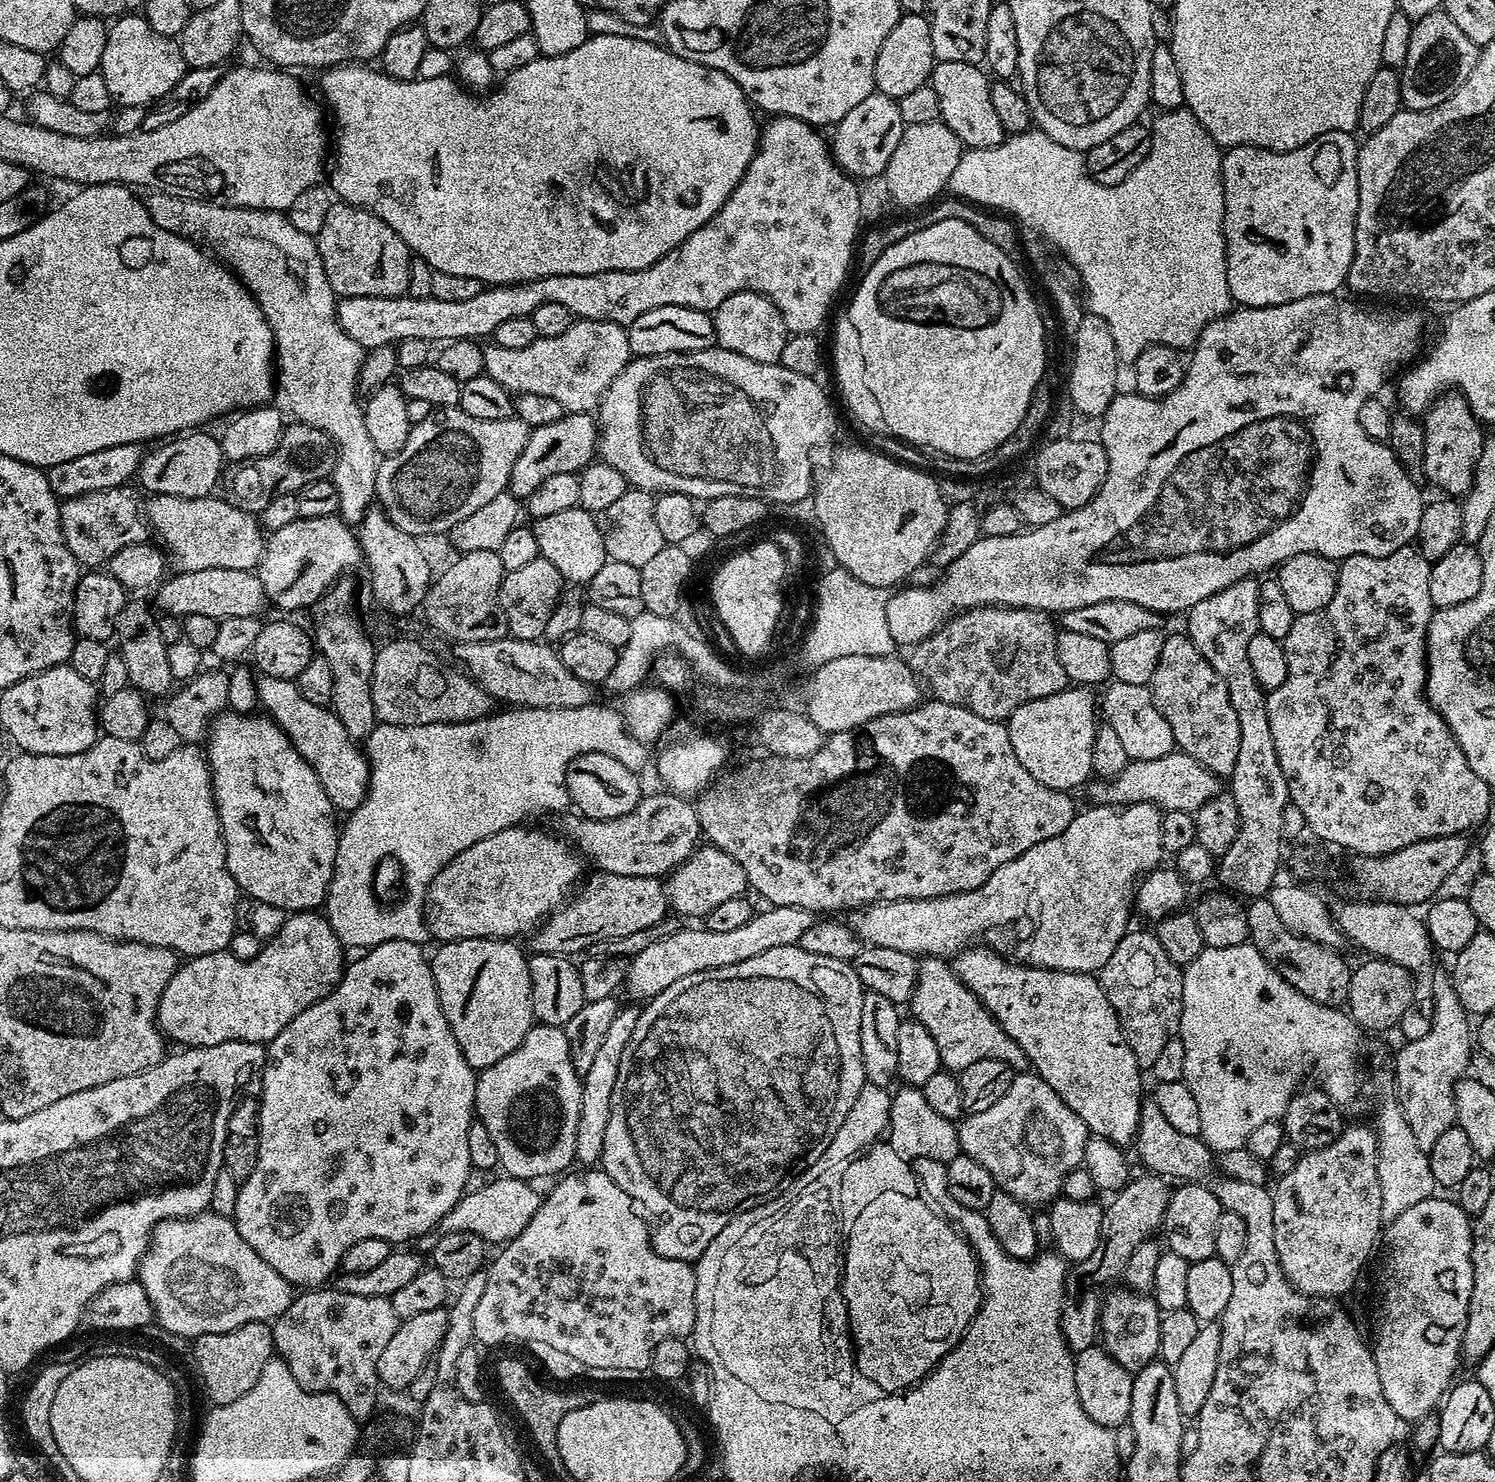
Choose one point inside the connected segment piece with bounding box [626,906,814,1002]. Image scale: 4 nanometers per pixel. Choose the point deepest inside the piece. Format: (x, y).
(689, 950)

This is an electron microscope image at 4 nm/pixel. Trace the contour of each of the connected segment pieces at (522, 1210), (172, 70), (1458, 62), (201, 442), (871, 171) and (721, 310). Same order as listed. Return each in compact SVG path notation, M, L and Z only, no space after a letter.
M503 1178L504 1180L489 1179L489 1182L483 1190L477 1190L475 1194L465 1192L462 1199L442 1218L438 1226L441 1233L457 1232L466 1230L470 1234L478 1234L478 1238L484 1240L485 1245L503 1246L512 1240L522 1230L526 1230L526 1222L534 1218L542 1199L541 1193L536 1193L531 1183L526 1180L513 1180Z
M125 14L111 21L99 73L106 78L106 86L117 105L140 108L163 96L164 99L171 97L174 86L178 86L185 71L179 43L171 36L154 34L143 15Z
M1443 10L1415 21L1410 34L1410 50L1400 72L1403 107L1430 110L1430 106L1446 102L1446 98L1450 98L1450 94L1470 78L1470 70L1474 70L1474 62L1478 62L1479 57L1477 44L1470 42L1470 38L1458 30L1458 25Z
M192 430L187 434L165 439L153 447L157 447L153 452L145 451L140 458L140 468L135 474L135 479L140 480L139 487L154 496L202 498L213 495L217 491L216 483L224 472L226 461L219 439L204 431L208 430Z
M873 94L866 97L846 118L835 125L836 137L831 137L830 147L837 164L853 178L860 176L883 177L894 150L898 150L898 142L905 130L902 114L898 114L898 106L891 96Z
M732 292L730 298L716 308L712 321L719 347L742 354L742 358L750 358L754 362L779 364L790 333L778 306L774 306L768 296L760 292Z

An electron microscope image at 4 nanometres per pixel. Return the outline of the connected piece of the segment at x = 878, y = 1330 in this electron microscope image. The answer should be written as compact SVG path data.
M914 1190L910 1194L910 1202L908 1202L910 1226L904 1226L904 1196L900 1196L896 1200L892 1200L892 1196L884 1196L884 1202L870 1202L866 1207L857 1209L850 1220L852 1226L848 1230L848 1238L846 1230L846 1245L842 1258L842 1281L847 1285L848 1302L851 1305L852 1318L855 1321L855 1325L850 1329L850 1339L854 1345L856 1369L864 1376L869 1385L886 1390L888 1393L902 1392L905 1388L912 1388L917 1382L929 1376L938 1367L943 1356L964 1337L964 1331L967 1330L970 1322L976 1316L982 1299L980 1265L977 1264L976 1256L972 1253L968 1241L960 1235L952 1224L934 1210L930 1209L924 1212L926 1205L927 1202L920 1190Z

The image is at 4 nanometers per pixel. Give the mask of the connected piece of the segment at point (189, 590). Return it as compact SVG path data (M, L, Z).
M194 570L193 572L176 572L169 575L159 585L155 593L155 603L160 603L159 611L181 618L190 614L206 614L210 618L222 621L226 618L263 617L264 607L270 601L262 582L252 570Z

